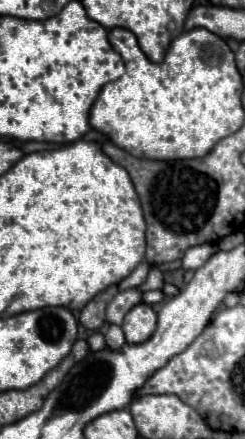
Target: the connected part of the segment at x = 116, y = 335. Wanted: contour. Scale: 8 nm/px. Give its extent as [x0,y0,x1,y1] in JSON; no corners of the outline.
[105,324,125,350]

